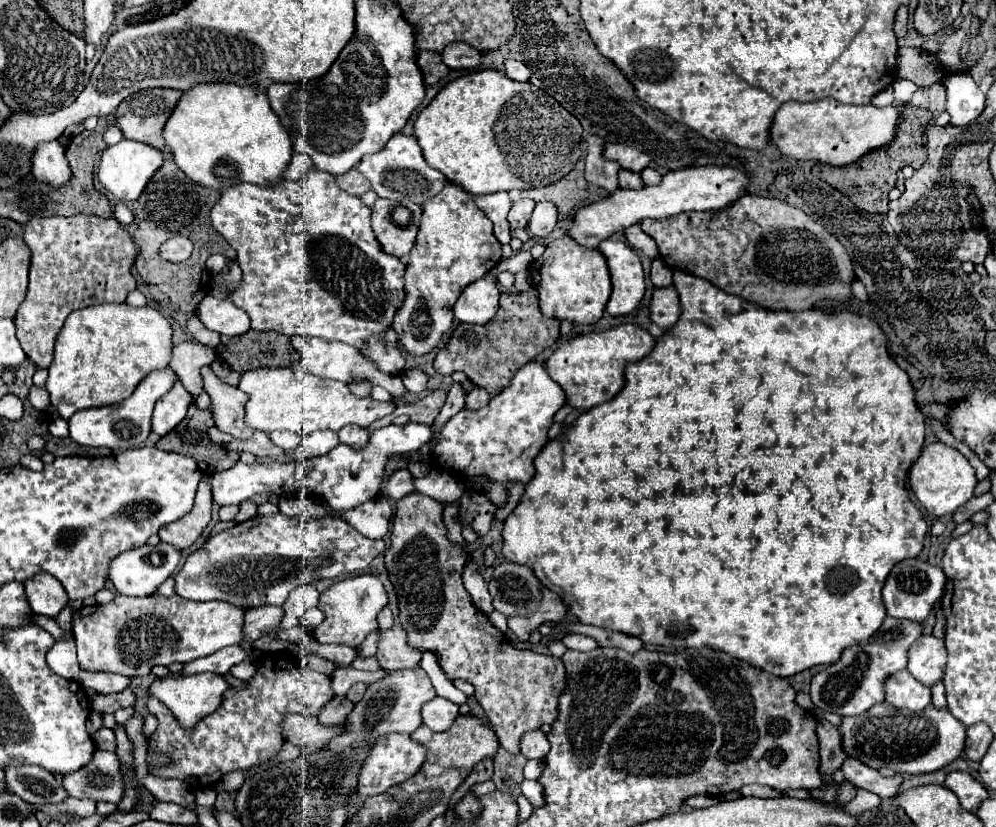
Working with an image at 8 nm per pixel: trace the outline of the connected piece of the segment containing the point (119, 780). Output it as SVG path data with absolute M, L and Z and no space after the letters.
M96 751L94 759L80 771L62 777L62 785L70 797L88 797L118 805L124 797L126 781L116 753Z

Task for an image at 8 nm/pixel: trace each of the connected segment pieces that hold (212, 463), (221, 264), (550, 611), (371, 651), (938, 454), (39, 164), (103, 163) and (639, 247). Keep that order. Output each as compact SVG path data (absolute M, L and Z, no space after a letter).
M194 403L188 407L188 415L186 419L182 419L182 423L176 425L176 429L172 429L168 435L164 435L156 447L162 449L162 451L168 451L168 453L182 453L186 457L194 457L200 471L206 473L206 475L212 475L216 471L222 471L222 469L230 469L230 465L234 465L238 459L240 459L240 453L238 451L228 451L226 447L214 443L210 437L208 437L208 429L214 427L214 419L212 419L212 413L210 409L198 409Z
M210 255L208 261L206 261L206 267L208 267L210 273L218 273L218 271L222 271L226 265L228 265L228 259L222 257L222 255Z
M516 563L496 565L492 579L488 583L488 589L492 595L494 609L506 615L510 631L522 641L528 641L532 631L536 631L542 623L560 623L568 615L568 607L564 605L564 601L554 591L540 585L532 569L526 565L516 565Z
M378 629L374 633L368 635L368 639L358 647L358 655L362 657L370 657L370 655L376 655L376 649L378 649Z
M940 441L930 443L922 449L920 457L910 467L910 489L916 495L916 499L924 505L924 509L934 517L944 517L954 513L960 505L964 505L972 495L976 487L976 475L972 465L966 461L966 457Z
M58 141L38 145L32 161L32 175L46 185L54 185L56 189L70 181L70 165L64 157L64 147Z
M122 139L120 143L104 149L102 159L98 163L98 181L118 201L130 205L130 203L134 203L140 197L142 189L146 187L150 177L156 173L156 169L162 165L162 161L164 161L162 151L158 151L158 149L150 147L150 145L138 143L138 141Z
M630 225L630 229L624 229L624 235L626 235L626 241L640 253L644 253L646 257L654 259L658 257L658 247L656 243L640 229L640 225Z

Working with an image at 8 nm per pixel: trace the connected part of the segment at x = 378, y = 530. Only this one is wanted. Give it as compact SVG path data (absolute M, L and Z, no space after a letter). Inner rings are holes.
M378 495L372 501L366 501L364 505L342 513L342 517L364 537L382 539L390 527L392 507L386 497Z

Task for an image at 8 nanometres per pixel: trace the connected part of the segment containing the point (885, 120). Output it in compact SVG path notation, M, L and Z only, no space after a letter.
M824 97L812 103L784 103L774 117L772 141L776 147L794 159L814 159L826 165L850 165L866 153L890 145L896 137L898 107L874 105L846 105Z

